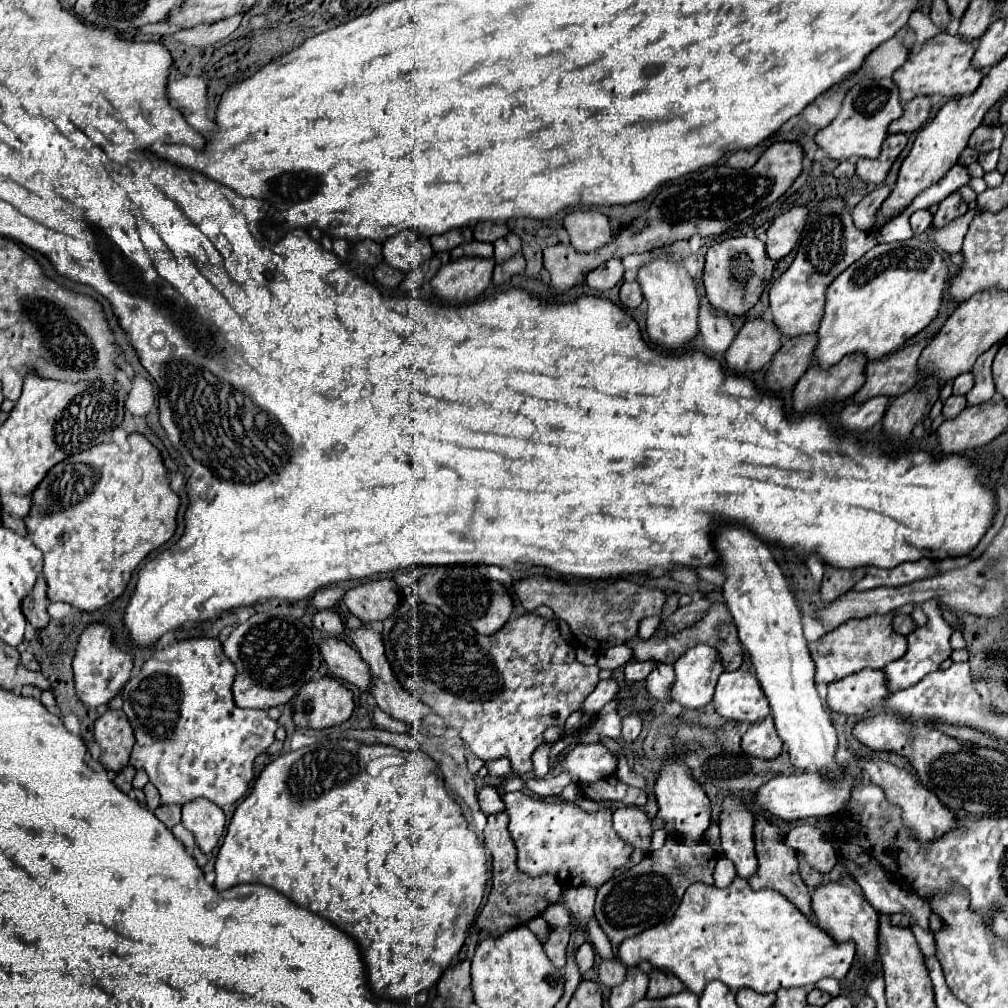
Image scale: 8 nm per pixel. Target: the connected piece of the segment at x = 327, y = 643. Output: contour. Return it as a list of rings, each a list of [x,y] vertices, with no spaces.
[[[338,637],[322,639],[320,653],[322,653],[328,669],[338,679],[356,685],[360,691],[370,689],[368,665],[360,659],[360,655],[344,639],[338,639]]]

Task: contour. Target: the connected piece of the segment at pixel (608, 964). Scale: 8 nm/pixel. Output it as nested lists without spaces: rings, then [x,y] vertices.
[[[614,959],[614,961],[602,961],[600,971],[598,971],[598,981],[602,985],[606,985],[608,989],[612,989],[612,987],[620,985],[624,981],[624,977],[626,977],[626,969],[624,969],[624,965],[618,959]]]

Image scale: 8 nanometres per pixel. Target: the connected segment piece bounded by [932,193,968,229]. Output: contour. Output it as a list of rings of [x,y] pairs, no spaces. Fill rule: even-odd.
[[[950,193],[940,205],[938,205],[938,211],[934,213],[934,219],[932,219],[932,227],[934,229],[942,229],[946,227],[952,219],[964,215],[968,211],[966,203],[960,199],[960,195],[956,193]]]

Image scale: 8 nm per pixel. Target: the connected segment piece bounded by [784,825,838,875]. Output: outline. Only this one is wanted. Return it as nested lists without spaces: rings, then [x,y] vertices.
[[[800,825],[794,827],[786,837],[784,843],[794,849],[800,857],[804,857],[804,861],[820,871],[820,873],[830,873],[830,869],[836,865],[838,855],[836,849],[832,849],[832,845],[826,841],[824,833],[812,825]]]

